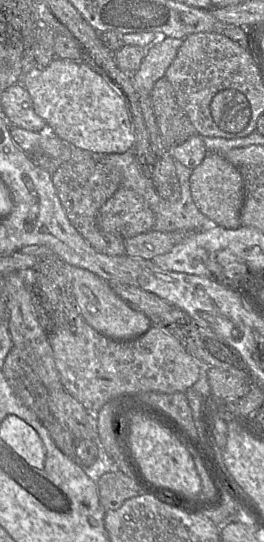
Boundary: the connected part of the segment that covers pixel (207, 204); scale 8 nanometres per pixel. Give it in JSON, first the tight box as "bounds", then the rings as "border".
{"bounds":[190,153,245,229],"border":[[[208,153],[190,176],[190,191],[197,208],[215,225],[227,229],[241,227],[240,212],[245,200],[244,181],[239,170],[223,154]]]}

